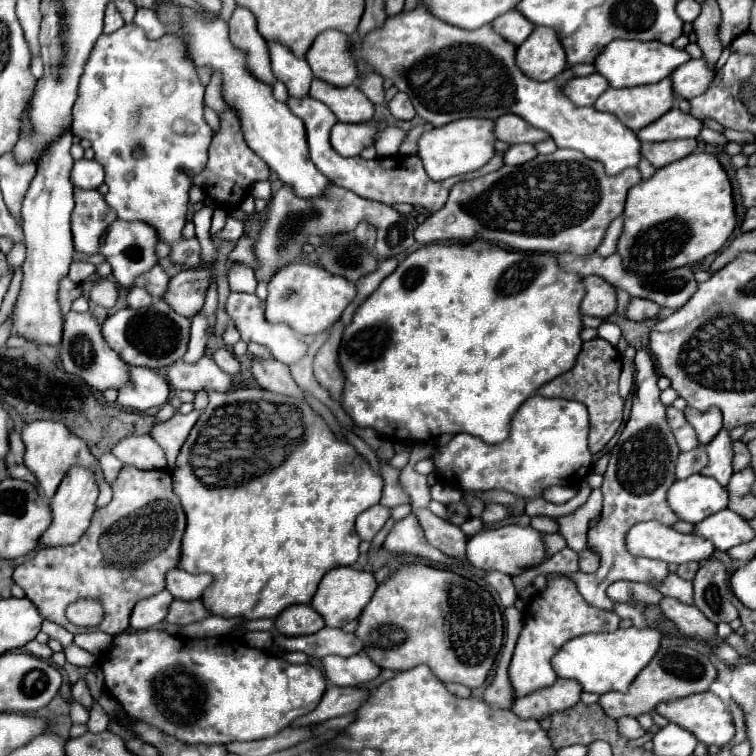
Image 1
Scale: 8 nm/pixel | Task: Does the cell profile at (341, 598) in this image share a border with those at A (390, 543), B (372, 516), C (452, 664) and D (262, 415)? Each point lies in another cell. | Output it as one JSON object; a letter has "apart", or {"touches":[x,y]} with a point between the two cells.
{"A":"apart","B":"apart","C":{"touches":[368,601]},"D":{"touches":[323,576]}}

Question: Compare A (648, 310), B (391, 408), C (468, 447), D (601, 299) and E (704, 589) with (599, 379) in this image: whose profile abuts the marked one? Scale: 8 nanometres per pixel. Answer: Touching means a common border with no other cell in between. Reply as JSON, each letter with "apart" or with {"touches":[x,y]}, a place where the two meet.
{"A":"apart","B":{"touches":[562,373]},"C":{"touches":[580,404]},"D":"apart","E":"apart"}

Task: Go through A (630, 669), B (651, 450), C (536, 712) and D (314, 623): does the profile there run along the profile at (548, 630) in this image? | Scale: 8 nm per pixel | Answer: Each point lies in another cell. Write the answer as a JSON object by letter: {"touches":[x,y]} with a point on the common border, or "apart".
{"A":{"touches":[570,639]},"B":{"touches":[583,596]},"C":{"touches":[538,689]},"D":"apart"}

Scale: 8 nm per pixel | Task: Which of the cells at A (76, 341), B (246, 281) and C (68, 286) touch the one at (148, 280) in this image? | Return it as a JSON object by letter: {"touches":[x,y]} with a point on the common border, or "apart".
{"A":"apart","B":"apart","C":"apart"}

